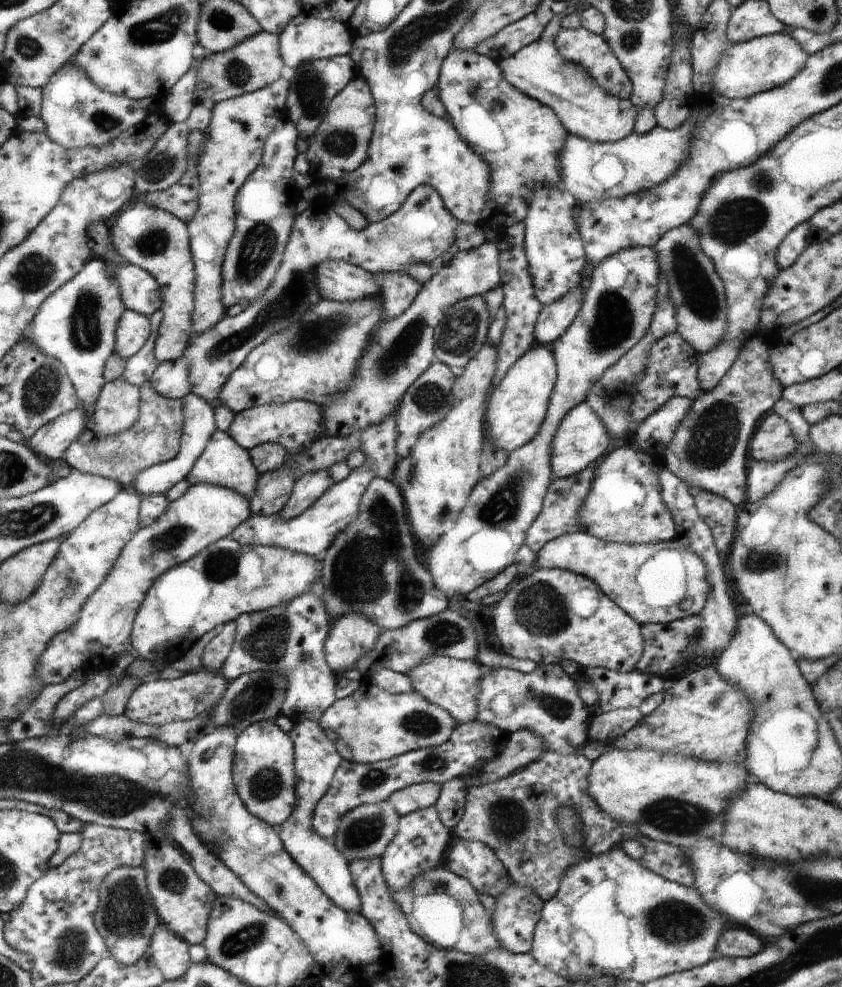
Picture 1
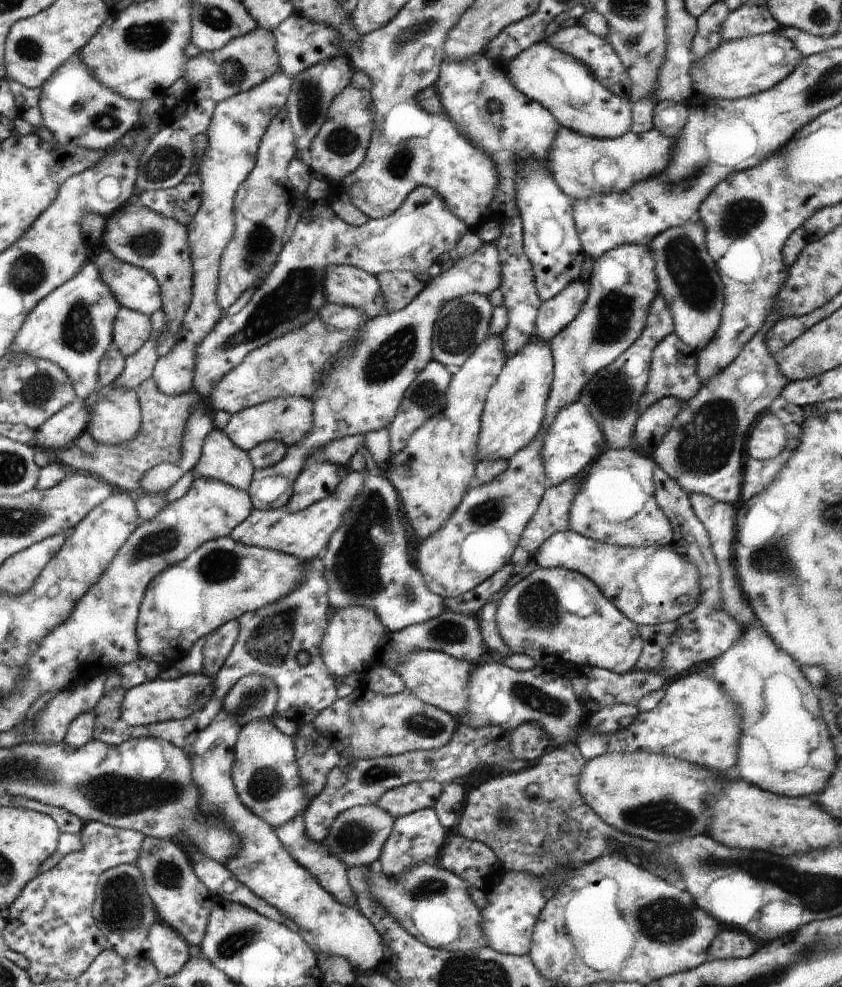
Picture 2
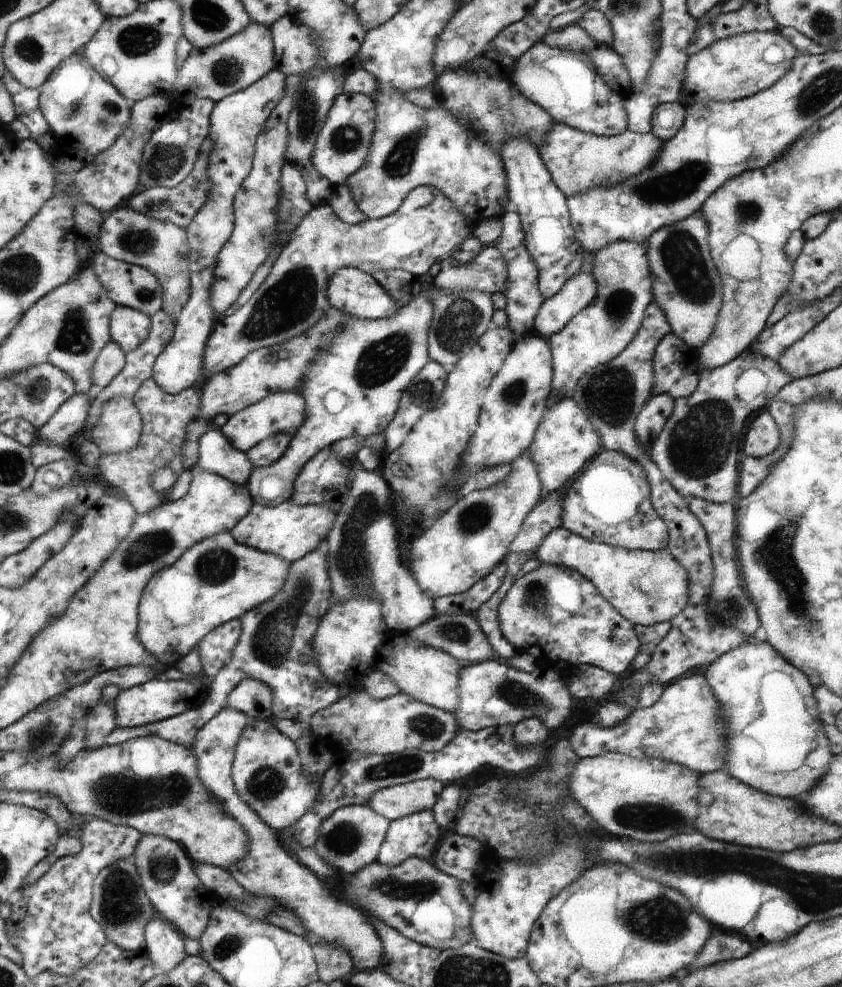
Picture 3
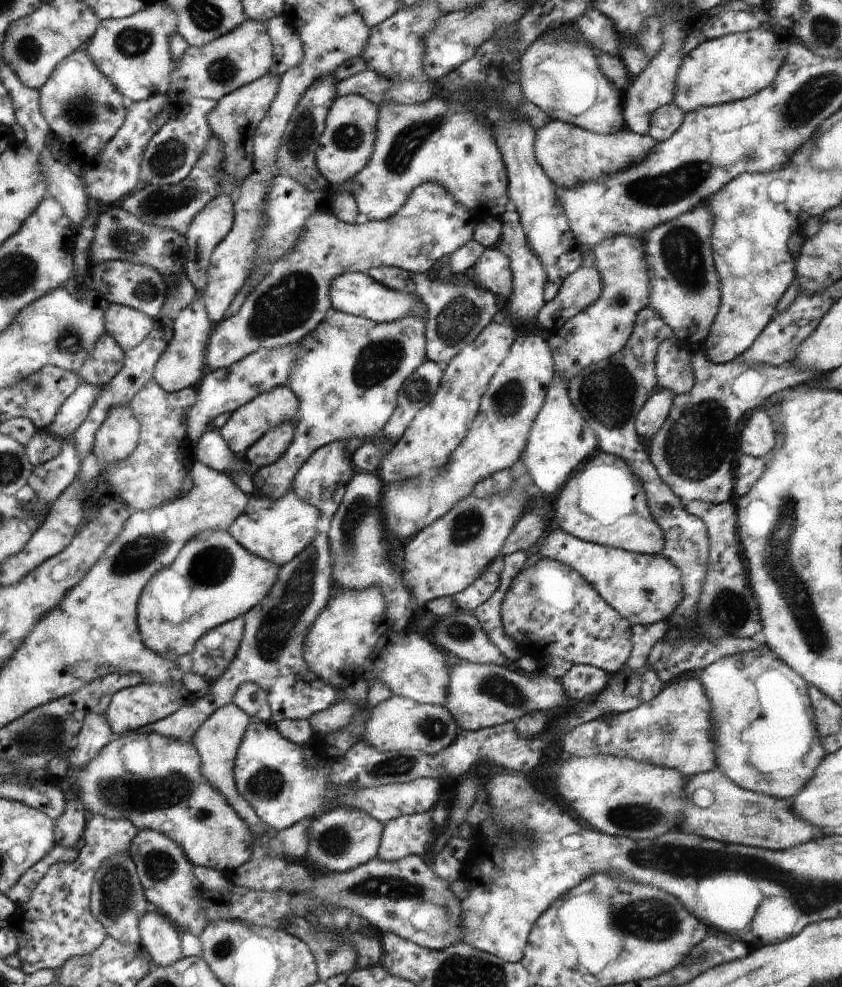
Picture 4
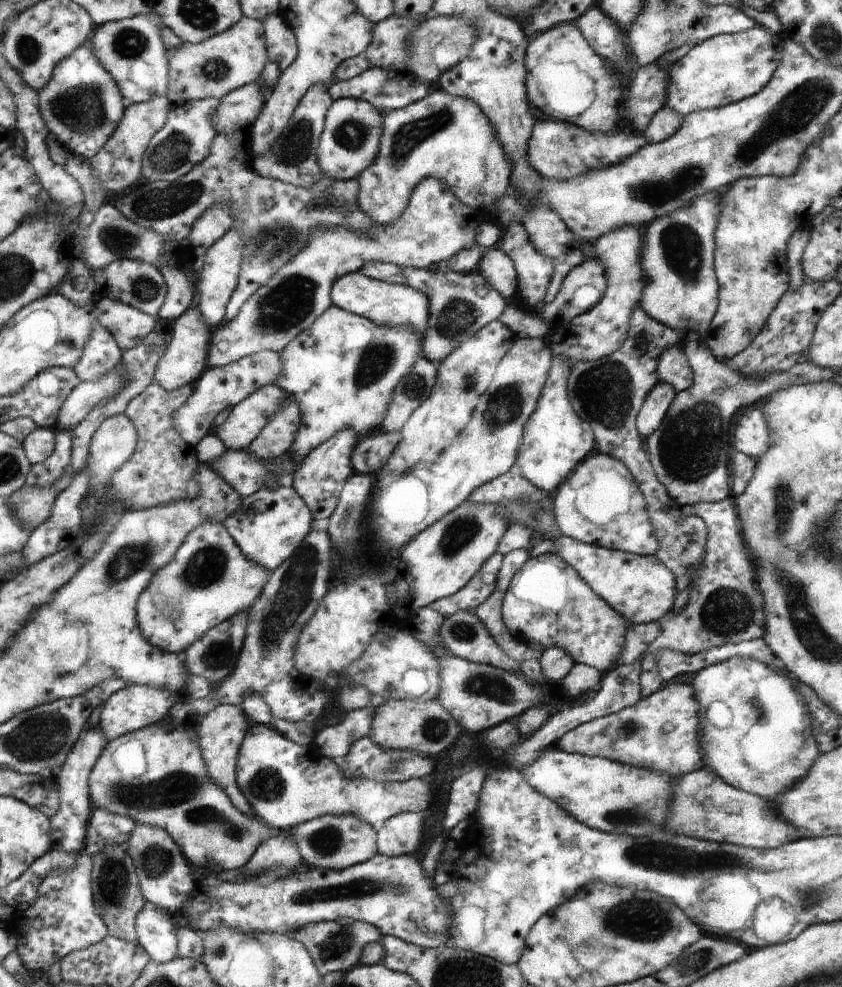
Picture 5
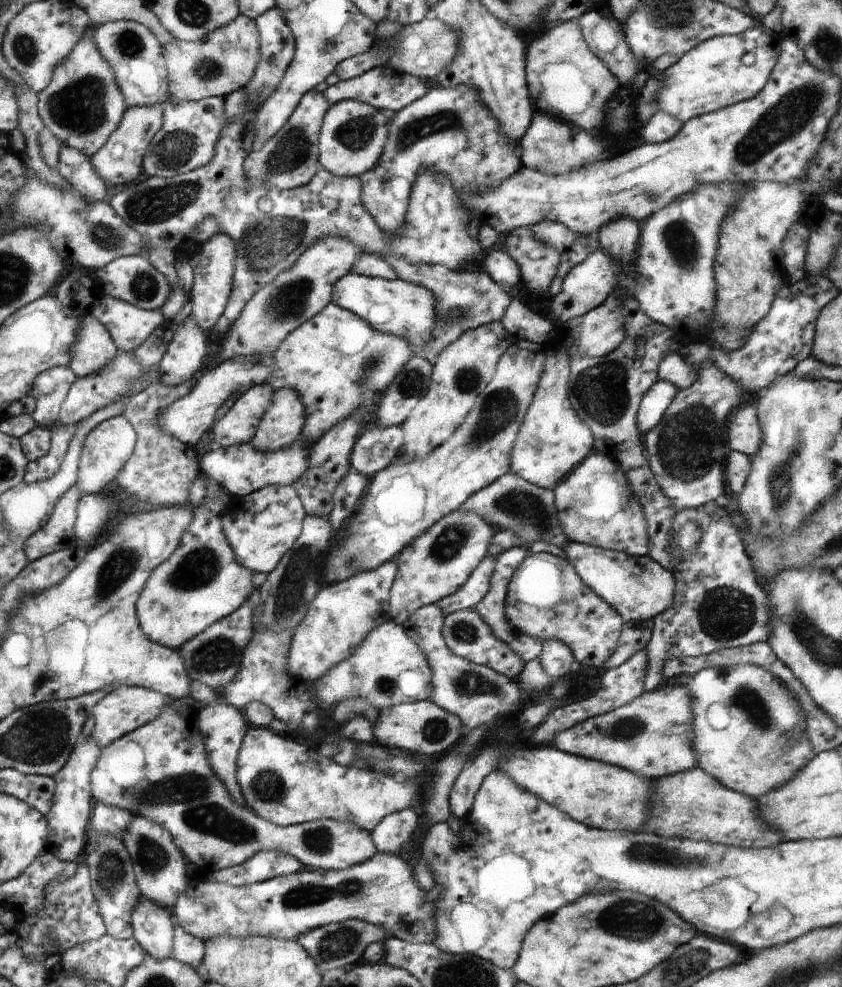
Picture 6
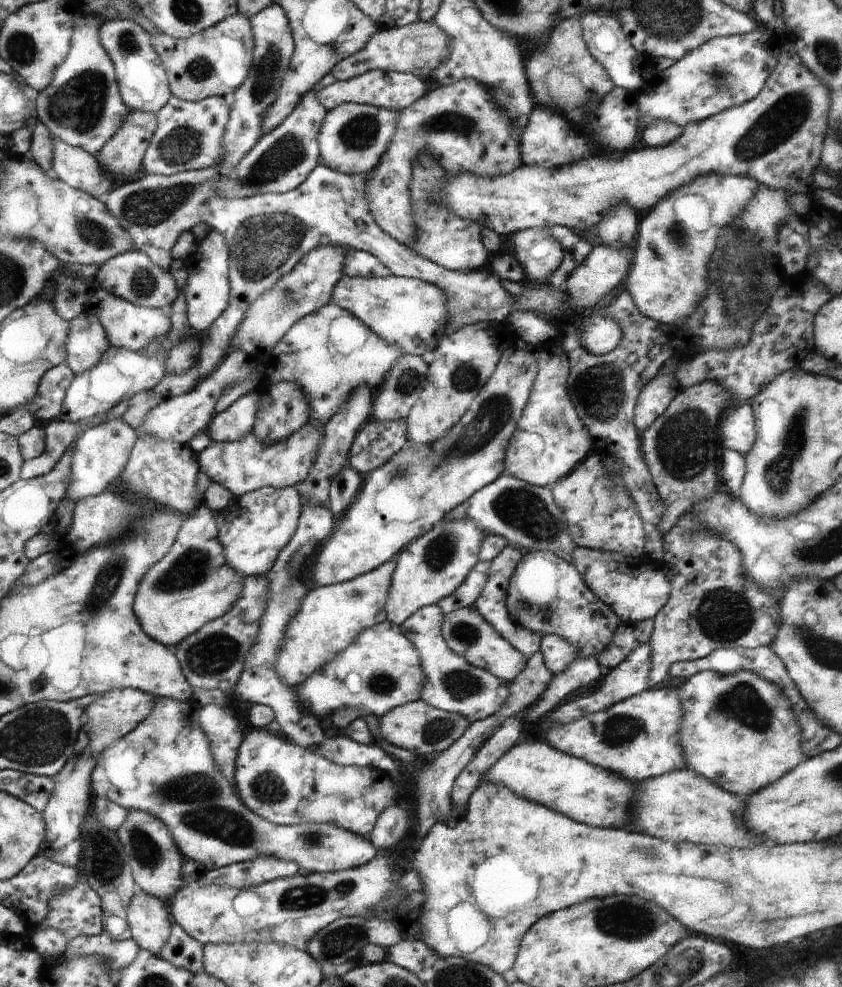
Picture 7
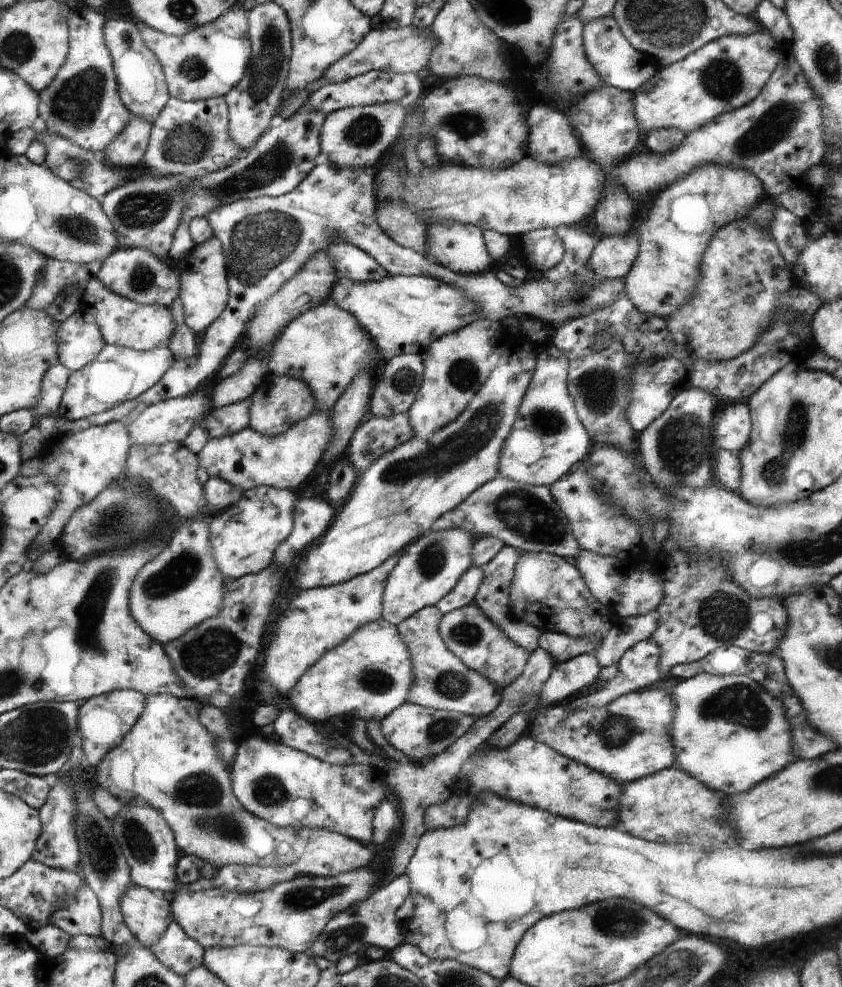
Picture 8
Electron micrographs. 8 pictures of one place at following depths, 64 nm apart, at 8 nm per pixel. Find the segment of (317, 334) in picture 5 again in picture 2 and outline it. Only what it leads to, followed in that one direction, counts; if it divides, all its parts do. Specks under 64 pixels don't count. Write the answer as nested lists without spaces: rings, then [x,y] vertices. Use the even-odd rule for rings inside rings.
[[[484,243],[482,248],[475,250],[468,256],[460,257],[458,262],[446,262],[442,272],[435,277],[431,277],[432,282],[426,283],[420,294],[410,304],[393,313],[378,314],[365,323],[365,326],[357,335],[357,342],[353,350],[349,351],[348,355],[339,356],[333,368],[323,379],[323,386],[312,397],[315,404],[313,407],[313,428],[302,441],[287,447],[287,454],[278,465],[271,466],[268,469],[255,470],[251,488],[247,490],[248,494],[251,495],[253,504],[259,505],[261,511],[284,507],[294,494],[296,477],[306,468],[316,447],[321,447],[327,444],[328,441],[334,441],[348,435],[362,434],[364,436],[366,433],[388,427],[395,420],[396,413],[399,412],[399,406],[403,402],[404,393],[415,382],[415,378],[419,376],[420,372],[434,360],[433,328],[445,303],[463,297],[468,293],[489,295],[494,290],[499,289],[500,284],[503,284],[503,282],[500,282],[500,280],[503,280],[503,278],[500,278],[500,270],[503,270],[503,267],[502,260],[498,260],[498,251],[499,249],[494,243]]]

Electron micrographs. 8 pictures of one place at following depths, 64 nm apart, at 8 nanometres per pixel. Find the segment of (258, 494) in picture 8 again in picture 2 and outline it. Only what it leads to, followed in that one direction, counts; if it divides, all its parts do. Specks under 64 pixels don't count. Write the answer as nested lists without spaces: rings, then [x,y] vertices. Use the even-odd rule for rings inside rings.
[[[349,469],[348,474],[335,486],[335,489],[322,500],[311,504],[304,510],[292,513],[285,507],[276,510],[261,511],[255,505],[253,513],[238,529],[232,533],[236,542],[245,545],[284,551],[296,555],[302,562],[308,562],[318,556],[318,552],[326,547],[332,536],[343,526],[345,515],[351,512],[353,501],[363,492],[368,470],[356,471]]]

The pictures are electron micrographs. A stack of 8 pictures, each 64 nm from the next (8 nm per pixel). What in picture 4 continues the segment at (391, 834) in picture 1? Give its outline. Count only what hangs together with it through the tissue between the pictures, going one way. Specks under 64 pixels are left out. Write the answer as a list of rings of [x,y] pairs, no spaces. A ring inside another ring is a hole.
[[[336,807],[309,822],[306,856],[322,870],[345,873],[358,869],[379,854],[383,822],[356,807]]]

